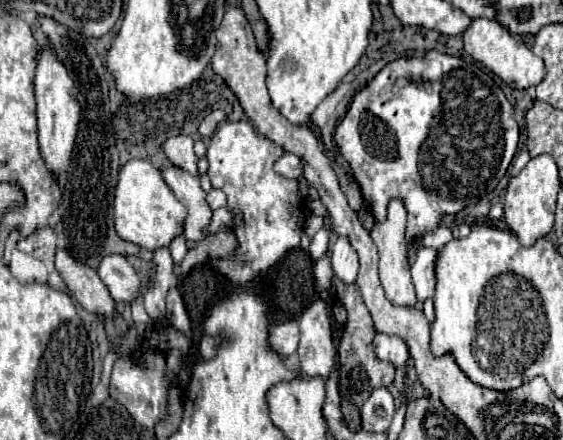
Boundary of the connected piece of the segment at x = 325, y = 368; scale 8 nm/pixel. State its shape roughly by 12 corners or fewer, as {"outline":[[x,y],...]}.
{"outline":[[324,300],[300,316],[300,368],[334,370],[336,348]]}

